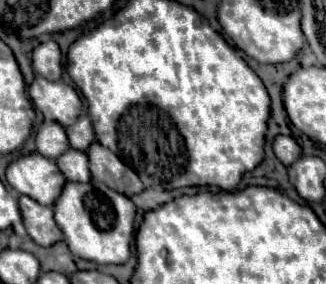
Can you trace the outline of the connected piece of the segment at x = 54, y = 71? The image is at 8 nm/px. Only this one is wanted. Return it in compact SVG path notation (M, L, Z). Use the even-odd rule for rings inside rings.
M44 41L34 49L32 57L34 73L42 75L48 81L60 81L62 75L62 53L54 41Z

